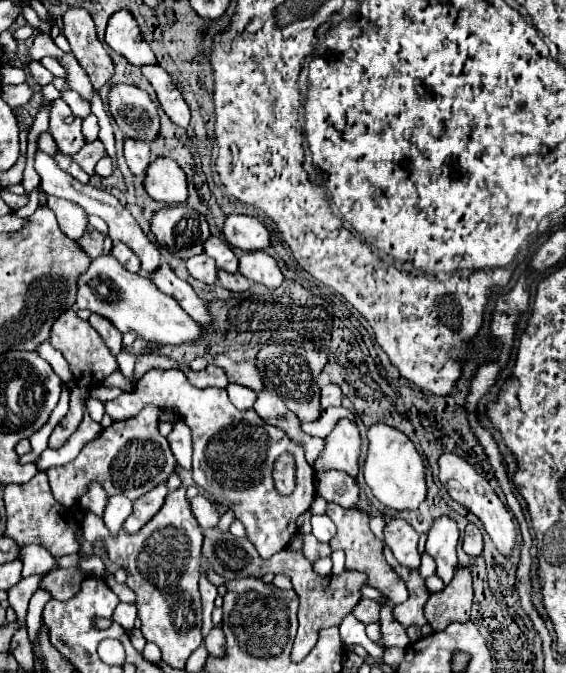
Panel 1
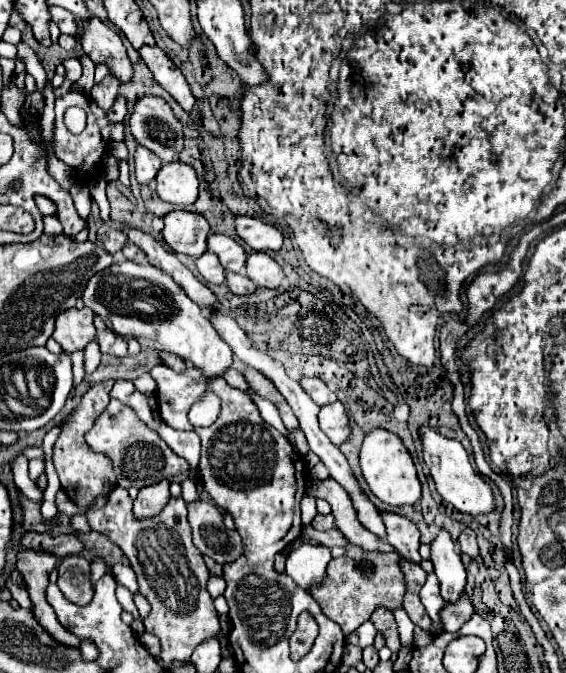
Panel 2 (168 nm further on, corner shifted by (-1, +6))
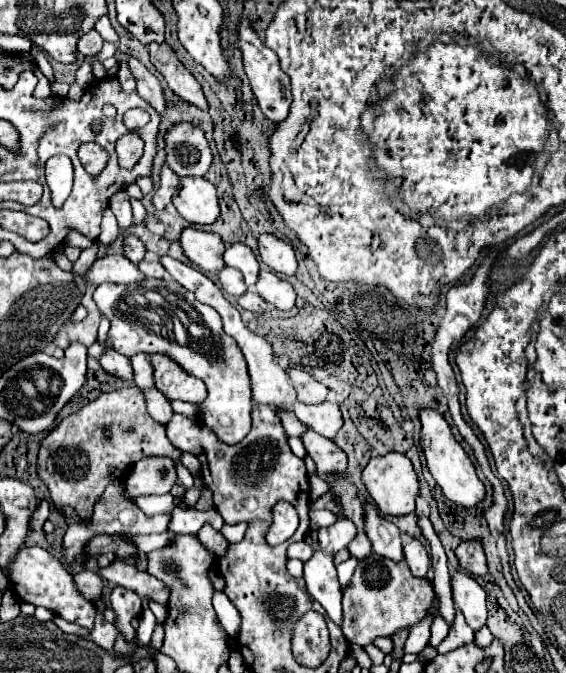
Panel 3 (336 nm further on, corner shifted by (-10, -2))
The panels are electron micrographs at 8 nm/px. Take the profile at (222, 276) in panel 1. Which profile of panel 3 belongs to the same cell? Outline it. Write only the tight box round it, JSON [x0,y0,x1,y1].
[238,291,270,313]

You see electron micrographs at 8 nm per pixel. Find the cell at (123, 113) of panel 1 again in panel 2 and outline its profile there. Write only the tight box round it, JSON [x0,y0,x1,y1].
[129,95,183,163]

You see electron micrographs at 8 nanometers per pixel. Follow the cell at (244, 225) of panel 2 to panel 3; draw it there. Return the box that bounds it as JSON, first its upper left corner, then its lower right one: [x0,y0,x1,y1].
[258,235,296,275]

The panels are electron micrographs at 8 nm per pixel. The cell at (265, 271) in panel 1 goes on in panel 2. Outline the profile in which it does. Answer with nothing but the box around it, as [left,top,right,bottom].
[245,251,285,287]

